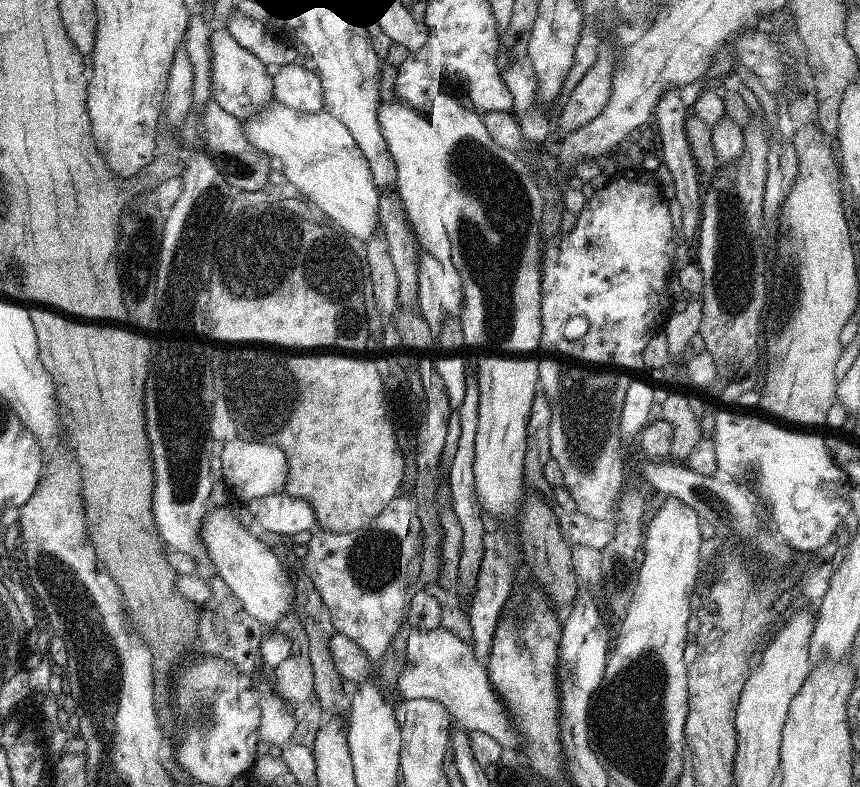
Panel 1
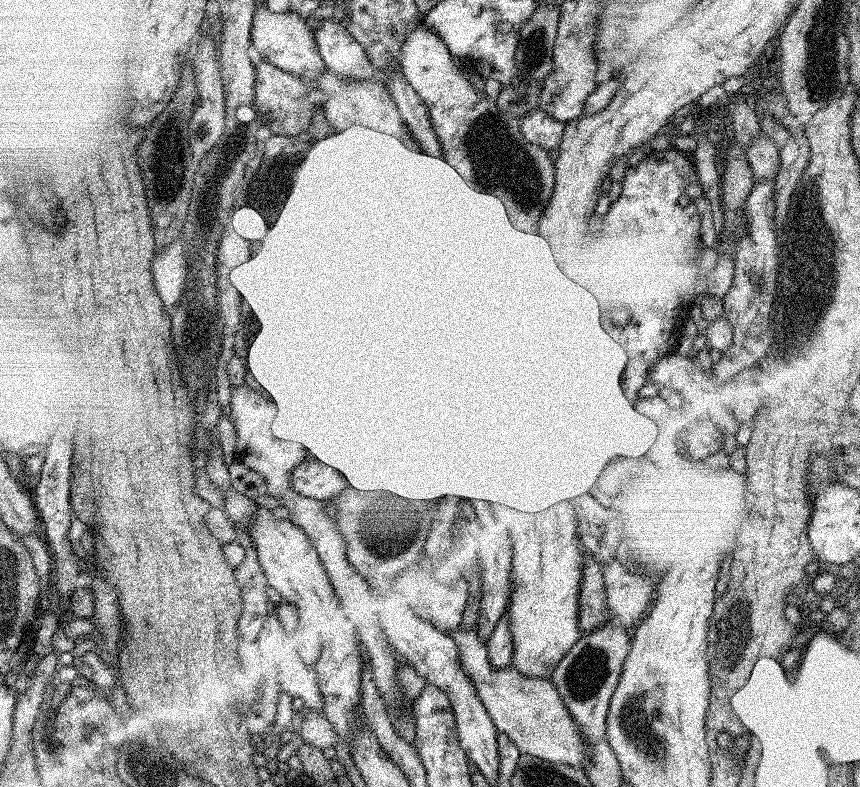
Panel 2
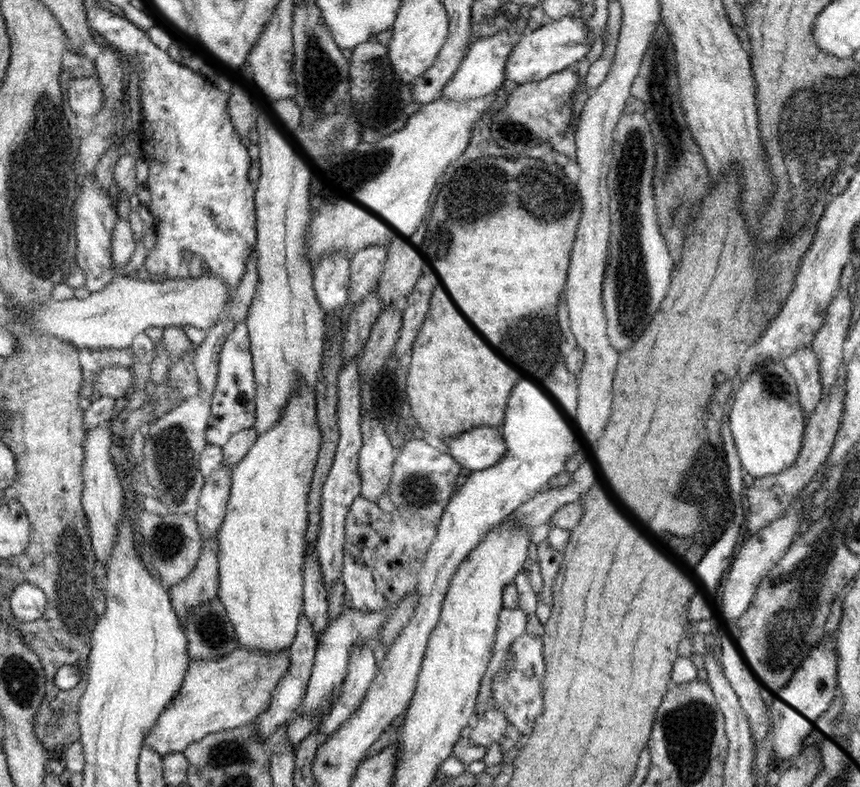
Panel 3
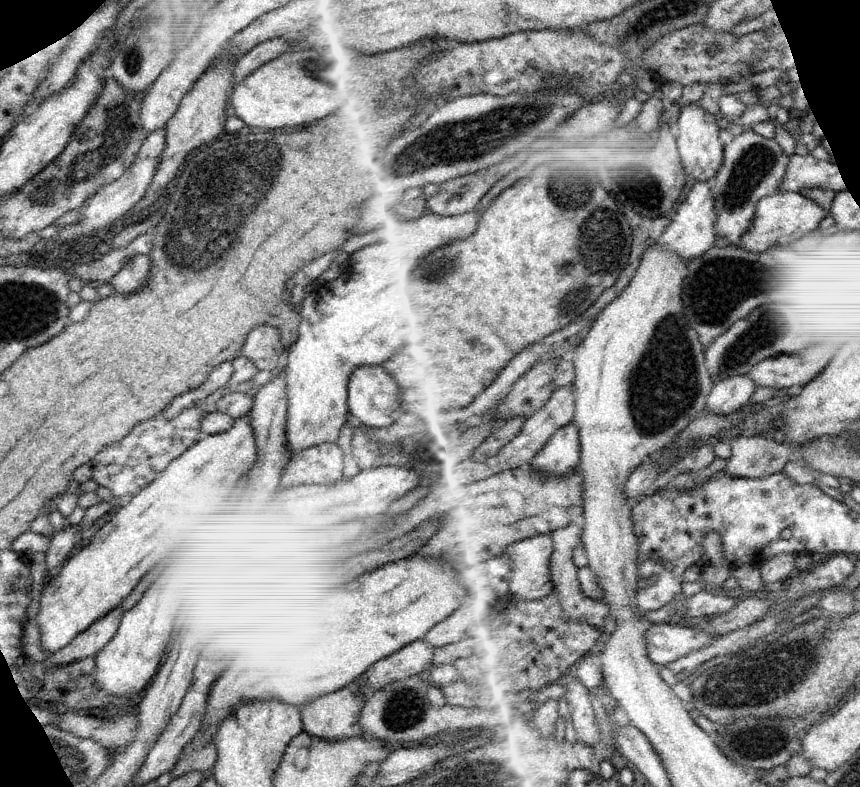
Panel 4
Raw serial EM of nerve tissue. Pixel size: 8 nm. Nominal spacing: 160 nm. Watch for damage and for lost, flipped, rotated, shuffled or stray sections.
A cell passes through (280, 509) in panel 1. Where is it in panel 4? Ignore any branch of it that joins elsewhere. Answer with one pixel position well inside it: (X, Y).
(372, 400)

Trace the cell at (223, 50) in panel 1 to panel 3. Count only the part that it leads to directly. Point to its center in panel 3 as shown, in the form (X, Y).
(537, 54)

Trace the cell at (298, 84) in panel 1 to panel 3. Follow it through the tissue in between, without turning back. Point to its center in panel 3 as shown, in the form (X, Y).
(482, 71)

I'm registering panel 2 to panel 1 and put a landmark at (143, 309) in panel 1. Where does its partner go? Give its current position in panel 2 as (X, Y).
(170, 238)

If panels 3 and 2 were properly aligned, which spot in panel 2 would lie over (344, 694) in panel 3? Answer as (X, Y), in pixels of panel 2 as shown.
(445, 726)

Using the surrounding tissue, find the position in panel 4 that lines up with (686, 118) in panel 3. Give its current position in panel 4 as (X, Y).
(579, 27)

